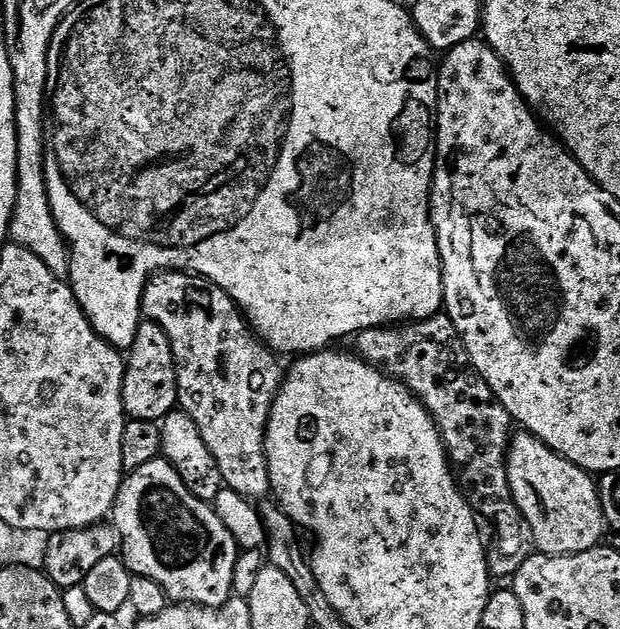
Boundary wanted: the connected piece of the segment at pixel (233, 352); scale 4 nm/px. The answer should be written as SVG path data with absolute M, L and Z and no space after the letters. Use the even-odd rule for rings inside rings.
M160 272L143 289L143 300L141 310L150 321L155 322L169 336L169 344L171 351L175 357L175 375L177 376L177 384L179 385L179 397L186 400L186 409L190 411L192 420L197 424L197 428L201 432L201 436L205 440L205 444L209 448L209 452L213 452L213 460L217 460L217 468L219 474L223 478L223 485L226 489L240 494L242 498L248 500L256 500L255 498L263 498L269 494L271 490L271 477L267 471L267 421L271 415L271 405L275 403L275 395L279 393L279 388L283 384L285 377L284 371L279 371L276 355L256 335L253 333L248 321L243 317L240 309L236 306L235 301L227 295L223 290L217 290L214 286L208 284L204 279L198 276L192 276L187 272ZM220 386L219 394L223 399L220 402L214 402L211 398L199 398L202 394L207 394L210 390L215 390Z

